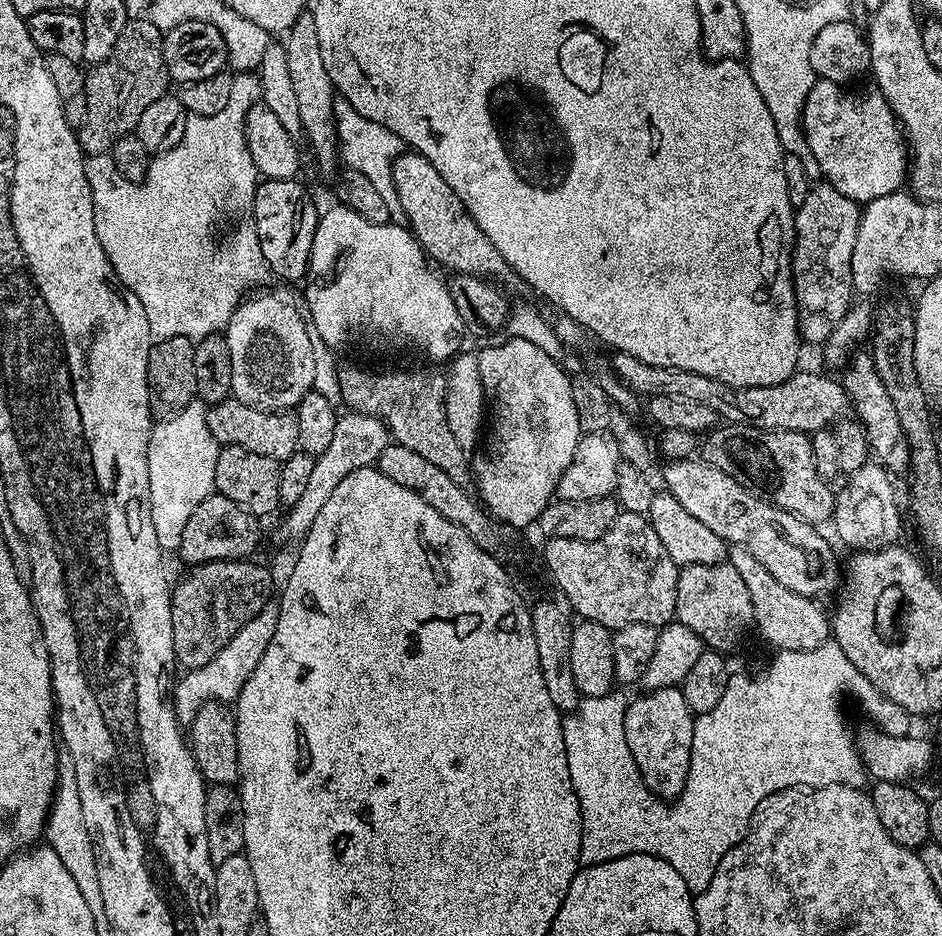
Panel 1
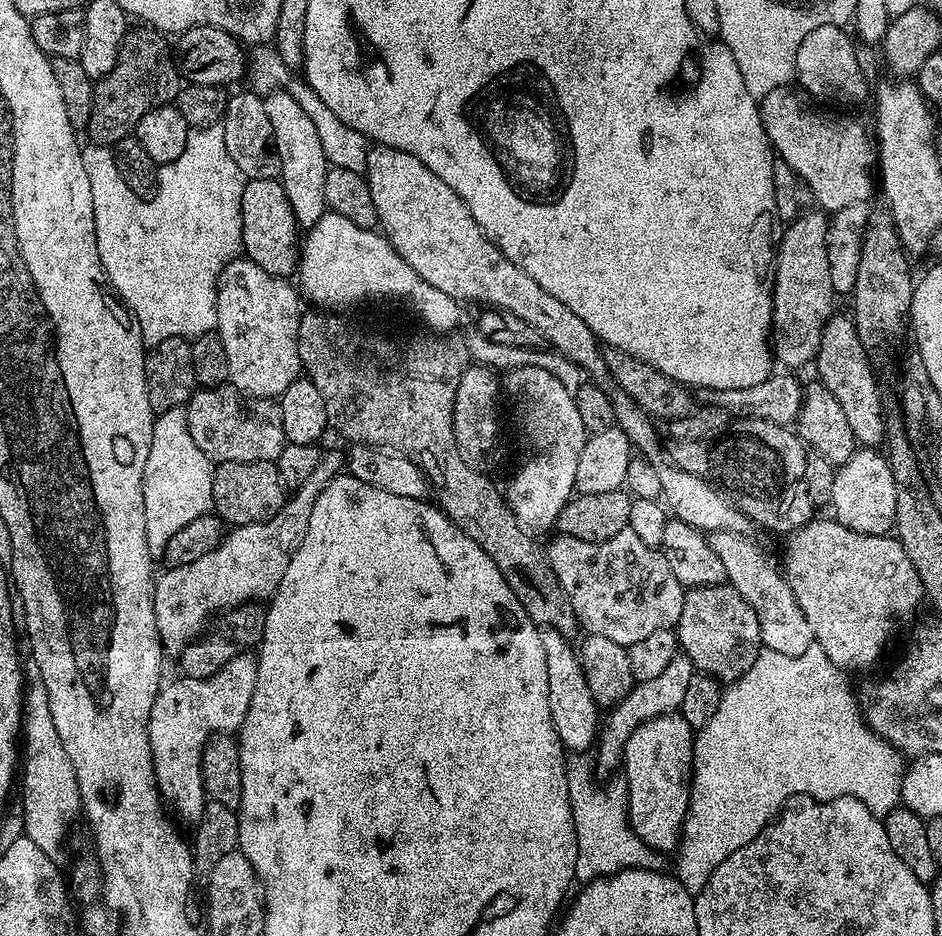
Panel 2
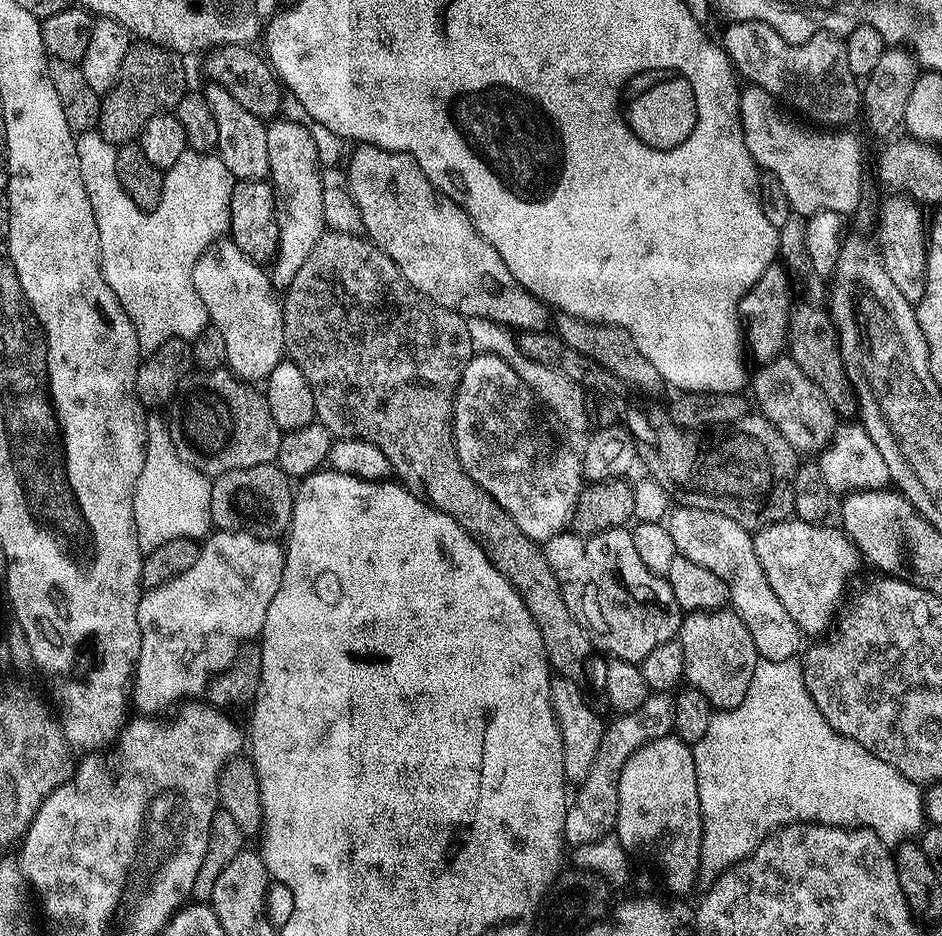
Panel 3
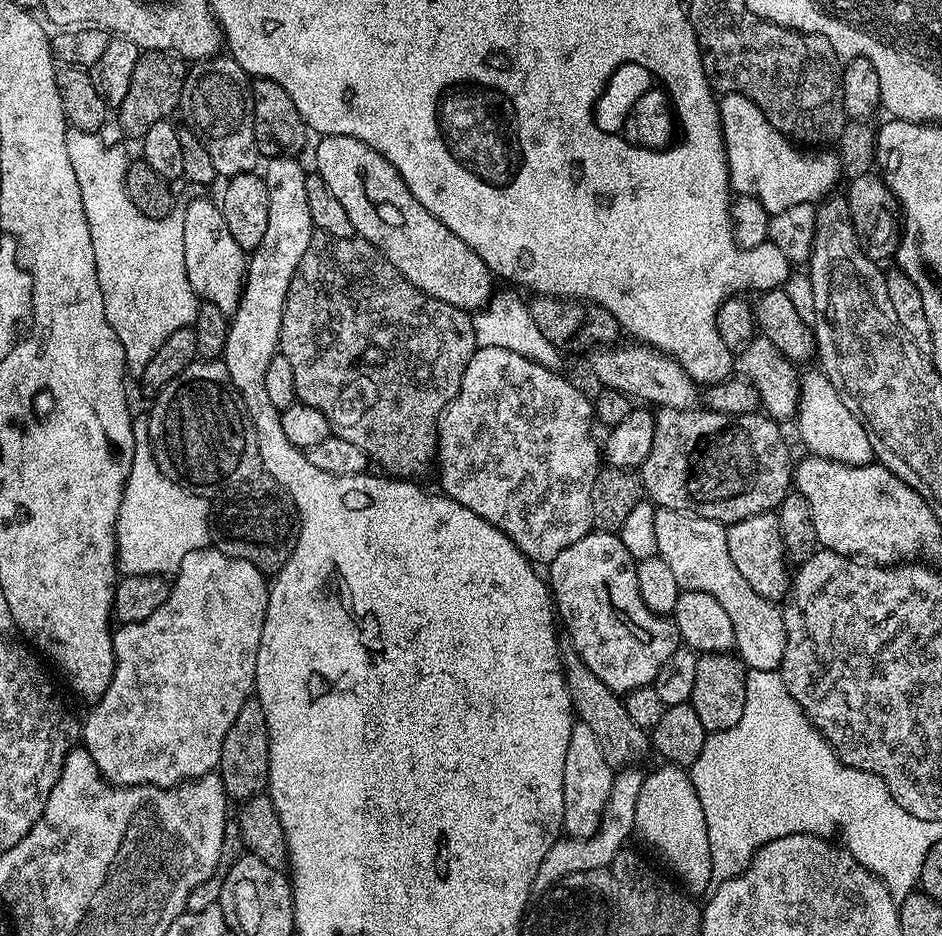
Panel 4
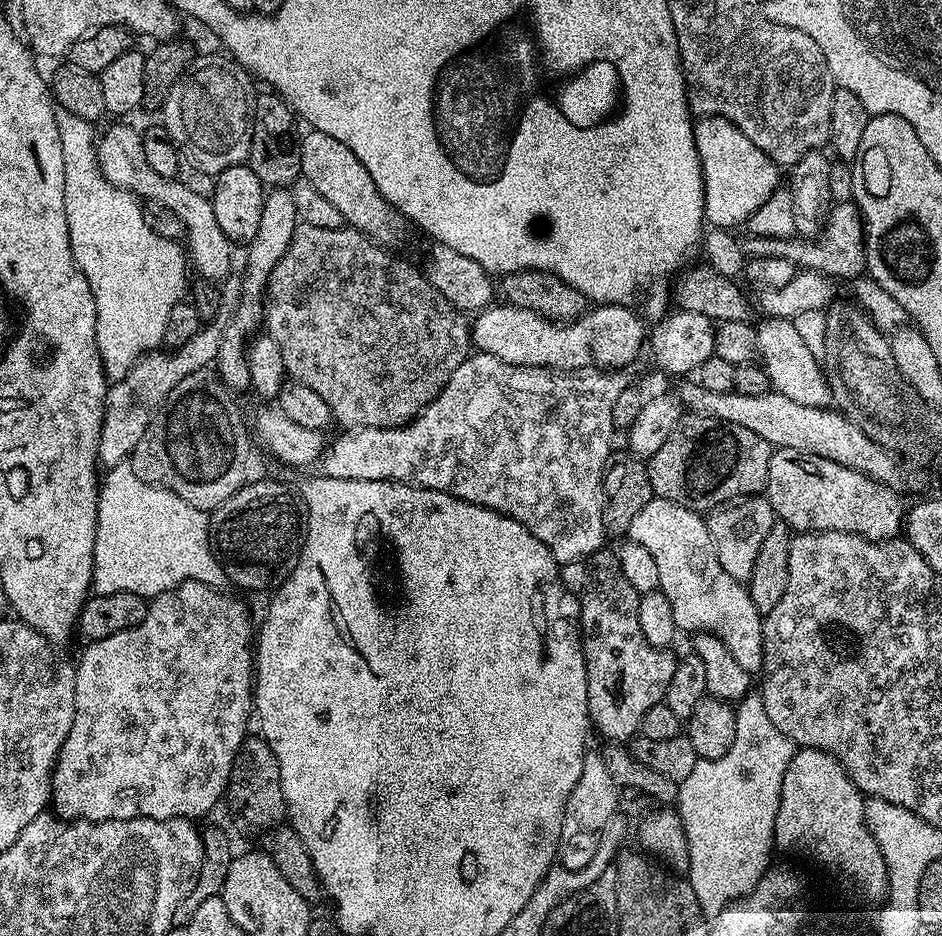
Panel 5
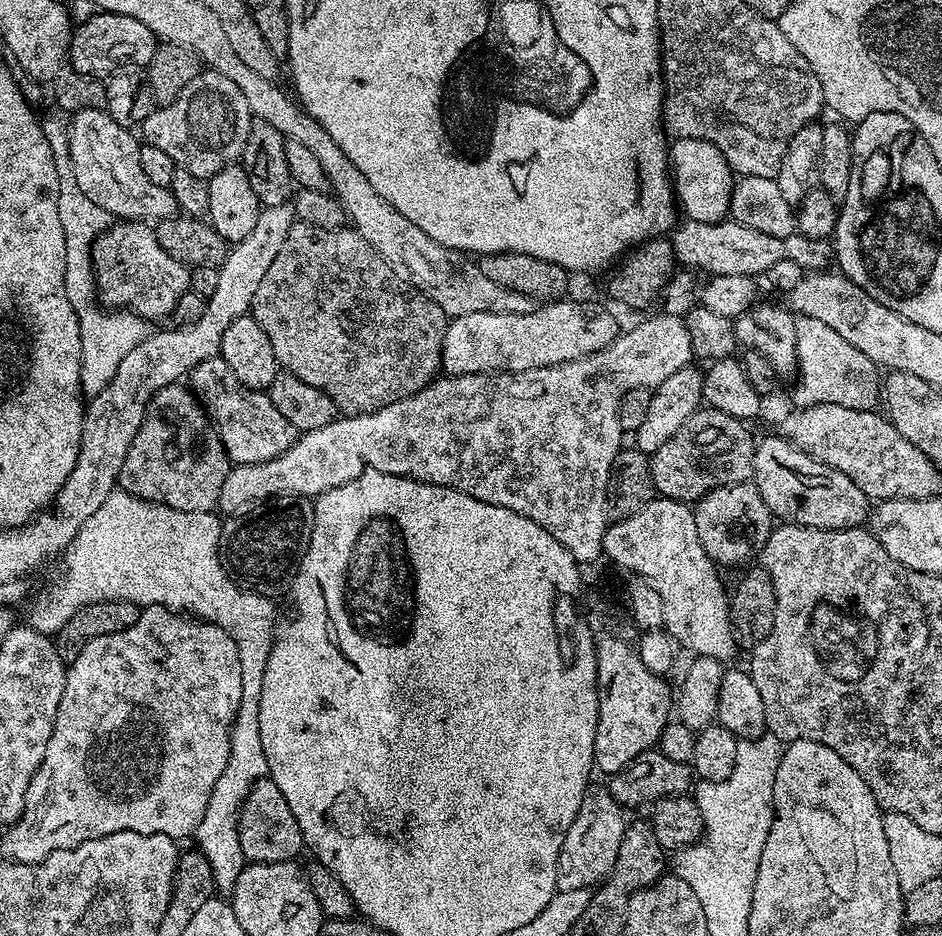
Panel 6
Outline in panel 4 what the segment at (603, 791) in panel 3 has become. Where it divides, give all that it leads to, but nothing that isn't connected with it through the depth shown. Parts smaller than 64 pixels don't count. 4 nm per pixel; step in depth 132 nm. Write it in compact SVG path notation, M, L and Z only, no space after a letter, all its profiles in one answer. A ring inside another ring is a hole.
M629 766L619 769L612 777L612 789L608 805L600 819L598 830L585 840L561 838L546 850L546 858L542 858L542 866L538 866L538 874L534 878L533 893L543 894L570 874L578 874L582 870L598 870L608 868L612 859L620 853L620 849L629 843L628 835L634 832L634 806L638 804L638 790L642 786L645 773L639 772L639 767Z

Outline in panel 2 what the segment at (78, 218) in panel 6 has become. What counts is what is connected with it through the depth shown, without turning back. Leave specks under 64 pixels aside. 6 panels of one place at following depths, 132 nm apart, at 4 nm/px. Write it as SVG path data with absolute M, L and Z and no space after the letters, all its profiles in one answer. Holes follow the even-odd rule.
M223 123L215 124L209 128L191 129L186 138L186 150L174 158L174 162L159 165L158 187L151 198L141 198L137 193L122 182L122 174L118 174L116 158L111 147L103 144L85 143L80 149L82 154L82 166L86 170L86 178L90 178L90 194L94 198L94 230L96 231L96 245L100 261L104 267L104 274L108 277L108 283L112 285L112 291L124 301L129 312L136 317L138 326L144 335L145 345L151 346L158 342L166 342L166 338L195 338L213 331L216 326L216 286L221 272L230 261L237 259L242 252L242 190L246 183L246 177L238 166L234 166L234 158L230 158L230 150L226 150L226 138L224 137Z

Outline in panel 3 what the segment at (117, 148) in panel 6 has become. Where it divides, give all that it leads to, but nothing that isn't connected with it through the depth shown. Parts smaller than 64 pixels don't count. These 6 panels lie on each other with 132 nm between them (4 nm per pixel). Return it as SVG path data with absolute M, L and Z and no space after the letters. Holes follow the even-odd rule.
M221 238L198 258L192 277L194 290L198 290L198 298L202 298L206 306L209 321L218 326L226 342L227 367L241 380L267 381L274 366L286 356L284 313L269 273L246 258L231 238Z

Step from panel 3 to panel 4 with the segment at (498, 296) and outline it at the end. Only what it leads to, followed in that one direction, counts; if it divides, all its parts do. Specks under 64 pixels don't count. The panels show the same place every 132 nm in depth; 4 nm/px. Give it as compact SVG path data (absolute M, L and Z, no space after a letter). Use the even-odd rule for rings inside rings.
M320 136L317 141L314 171L320 175L322 182L326 182L330 194L334 194L334 198L342 202L350 222L354 222L357 236L370 241L410 283L418 286L418 290L430 294L430 298L450 302L450 306L462 308L469 314L483 308L492 299L494 277L486 262L482 262L482 258L478 258L478 254L474 254L474 250L470 250L470 246L466 246L466 242L462 242L458 234L454 234L443 222L434 218L434 214L430 214L426 206L422 206L422 202L414 198L414 194L410 194L398 170L394 170L392 163L382 158L378 150L349 136Z

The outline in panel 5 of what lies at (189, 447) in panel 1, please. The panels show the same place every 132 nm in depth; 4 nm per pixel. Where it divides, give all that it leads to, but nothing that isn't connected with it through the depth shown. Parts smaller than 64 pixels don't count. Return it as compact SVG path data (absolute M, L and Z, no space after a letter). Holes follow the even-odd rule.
M131 463L116 464L107 469L102 476L96 515L92 592L97 596L129 592L155 598L183 580L197 580L213 586L225 583L224 568L212 550L212 539L208 537L208 522L209 517L202 509L190 506L190 502L178 498L178 494L170 489L142 482L142 478L134 474Z

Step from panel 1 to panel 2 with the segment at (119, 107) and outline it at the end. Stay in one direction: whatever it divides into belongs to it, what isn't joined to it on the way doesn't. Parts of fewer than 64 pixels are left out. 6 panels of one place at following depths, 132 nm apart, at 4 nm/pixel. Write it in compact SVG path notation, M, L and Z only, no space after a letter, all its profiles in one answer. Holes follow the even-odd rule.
M140 26L129 31L118 50L118 62L110 74L94 84L94 106L90 110L90 122L86 129L87 139L94 144L114 146L122 138L133 135L150 110L161 104L172 104L182 87L180 69L161 33Z

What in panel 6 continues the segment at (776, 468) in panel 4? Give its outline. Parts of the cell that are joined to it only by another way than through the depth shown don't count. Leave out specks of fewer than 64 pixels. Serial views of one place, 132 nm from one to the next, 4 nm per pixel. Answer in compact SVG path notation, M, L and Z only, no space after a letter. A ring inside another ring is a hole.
M697 408L670 442L651 453L653 489L669 500L695 502L715 488L751 481L758 440L748 428L745 421L722 414L717 408Z

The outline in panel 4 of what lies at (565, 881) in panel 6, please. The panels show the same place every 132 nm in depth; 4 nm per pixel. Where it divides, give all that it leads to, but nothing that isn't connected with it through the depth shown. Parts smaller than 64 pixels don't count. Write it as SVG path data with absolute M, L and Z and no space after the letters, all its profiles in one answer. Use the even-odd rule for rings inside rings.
M576 722L570 730L570 746L566 746L566 766L562 770L562 794L564 795L563 831L569 837L585 840L598 830L604 808L608 805L614 769L602 758L598 738L590 726Z

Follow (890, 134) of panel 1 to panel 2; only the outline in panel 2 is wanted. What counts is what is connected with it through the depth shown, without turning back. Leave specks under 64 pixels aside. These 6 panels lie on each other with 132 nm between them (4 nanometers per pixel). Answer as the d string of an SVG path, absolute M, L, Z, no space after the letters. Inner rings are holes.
M772 88L770 94L759 101L762 126L766 130L768 141L772 143L773 153L778 154L779 159L785 160L794 169L825 213L831 214L854 202L867 201L872 192L872 180L874 184L874 140L869 125L867 128L862 121L855 120L852 116L827 116L824 112L815 112L799 91L788 91L792 90Z

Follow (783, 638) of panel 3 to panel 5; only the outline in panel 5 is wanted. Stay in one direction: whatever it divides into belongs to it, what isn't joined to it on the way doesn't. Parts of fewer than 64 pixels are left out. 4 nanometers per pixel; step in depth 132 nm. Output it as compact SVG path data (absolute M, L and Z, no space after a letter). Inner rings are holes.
M653 498L638 510L634 522L630 522L626 533L627 539L638 542L638 546L654 558L658 566L659 591L669 599L673 610L674 622L681 633L699 634L711 632L717 636L737 660L738 666L749 674L756 674L764 667L764 626L762 613L754 606L747 587L741 581L730 578L726 570L722 570L722 562L718 562L718 554L714 550L714 542L708 533L708 521L699 512L691 512L686 506L678 506L678 502Z

